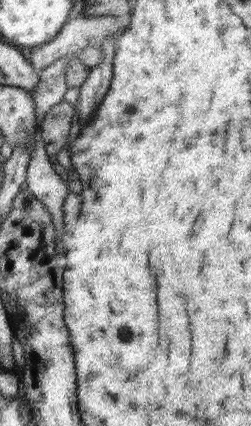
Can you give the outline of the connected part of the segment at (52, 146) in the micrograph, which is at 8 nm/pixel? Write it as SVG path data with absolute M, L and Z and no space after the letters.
M66 101L58 103L47 112L42 124L39 125L49 156L56 155L66 148L68 135L72 129L74 111L74 106L70 103Z

